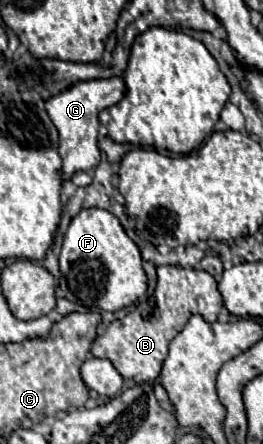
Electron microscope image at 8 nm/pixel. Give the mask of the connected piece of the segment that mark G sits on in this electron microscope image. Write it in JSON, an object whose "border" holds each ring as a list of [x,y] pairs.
{"border":[[[108,77],[108,79],[78,81],[46,101],[46,111],[52,117],[58,133],[60,133],[60,157],[62,157],[64,181],[70,179],[76,171],[92,171],[92,165],[96,165],[96,161],[100,161],[98,113],[102,109],[118,103],[124,95],[126,95],[124,79],[122,77]]]}

